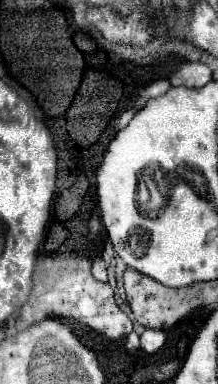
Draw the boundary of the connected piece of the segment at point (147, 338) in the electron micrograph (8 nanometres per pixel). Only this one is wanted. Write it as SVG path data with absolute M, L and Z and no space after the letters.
M145 329L141 335L141 351L147 353L157 353L165 345L165 333L157 329Z

